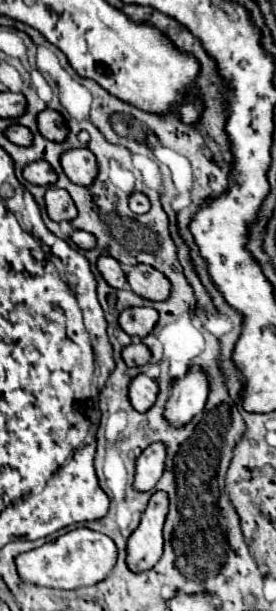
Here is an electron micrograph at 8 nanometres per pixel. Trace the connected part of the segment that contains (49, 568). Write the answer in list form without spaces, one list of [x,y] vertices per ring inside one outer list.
[[[80,527],[68,531],[66,535],[60,535],[52,543],[44,543],[38,549],[18,555],[16,567],[22,581],[26,583],[54,587],[54,589],[78,589],[104,581],[108,573],[114,569],[116,559],[118,559],[118,549],[108,535],[92,531],[88,527]]]

